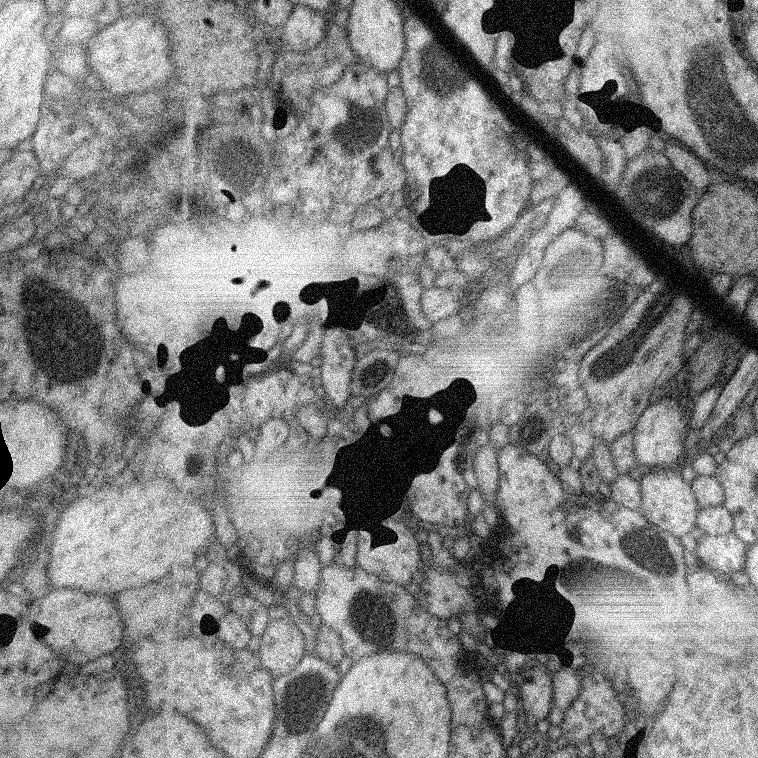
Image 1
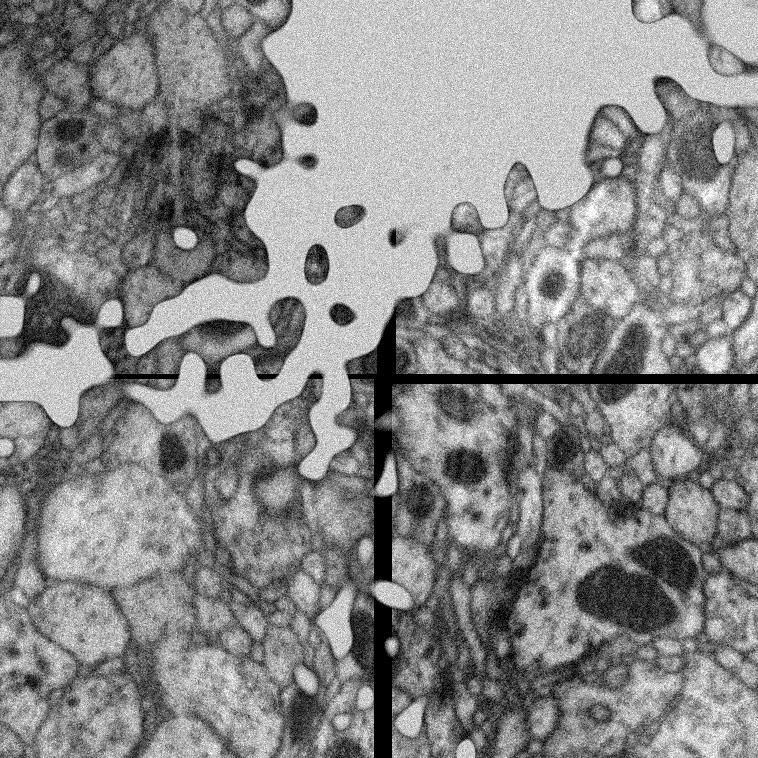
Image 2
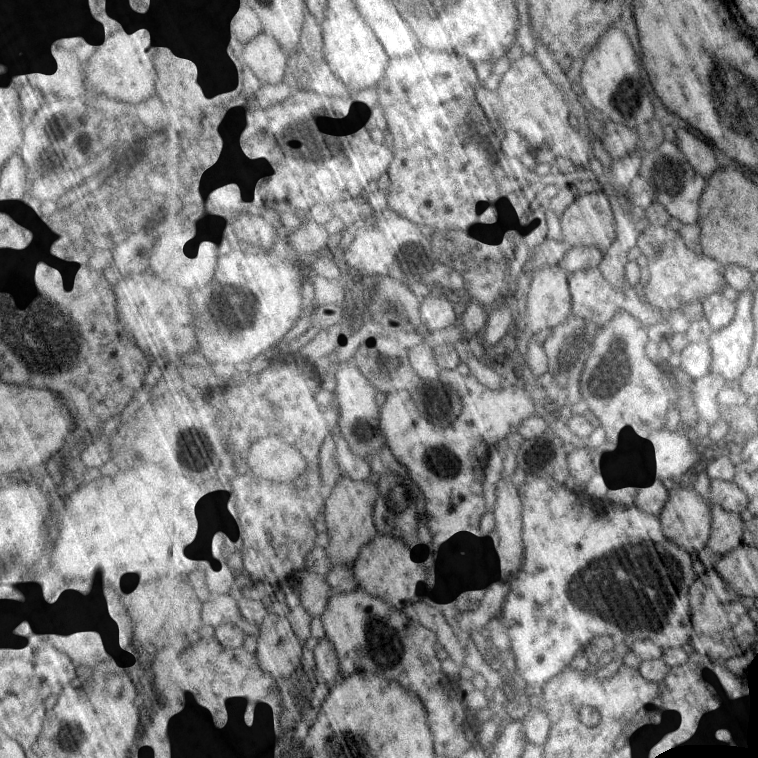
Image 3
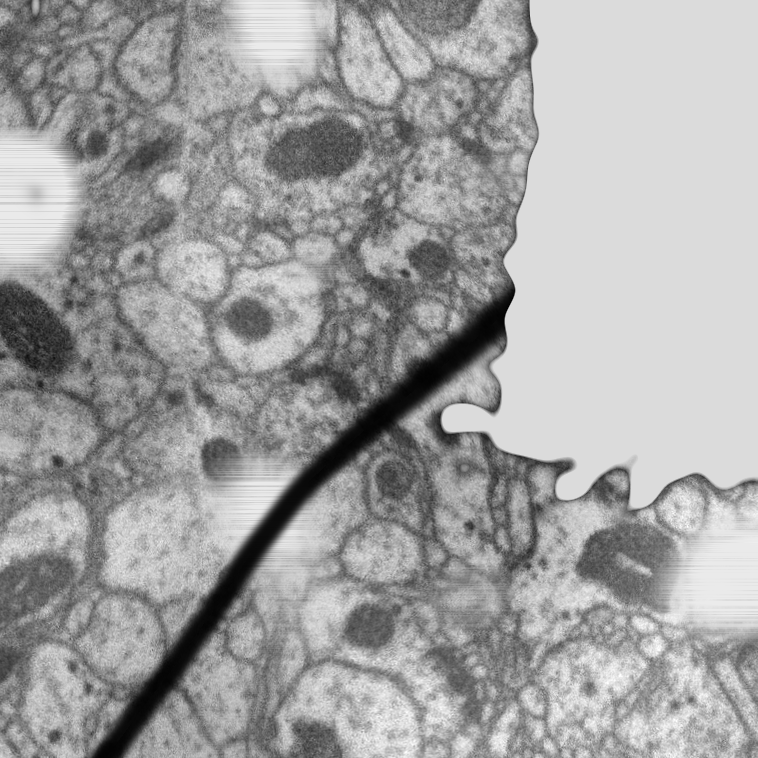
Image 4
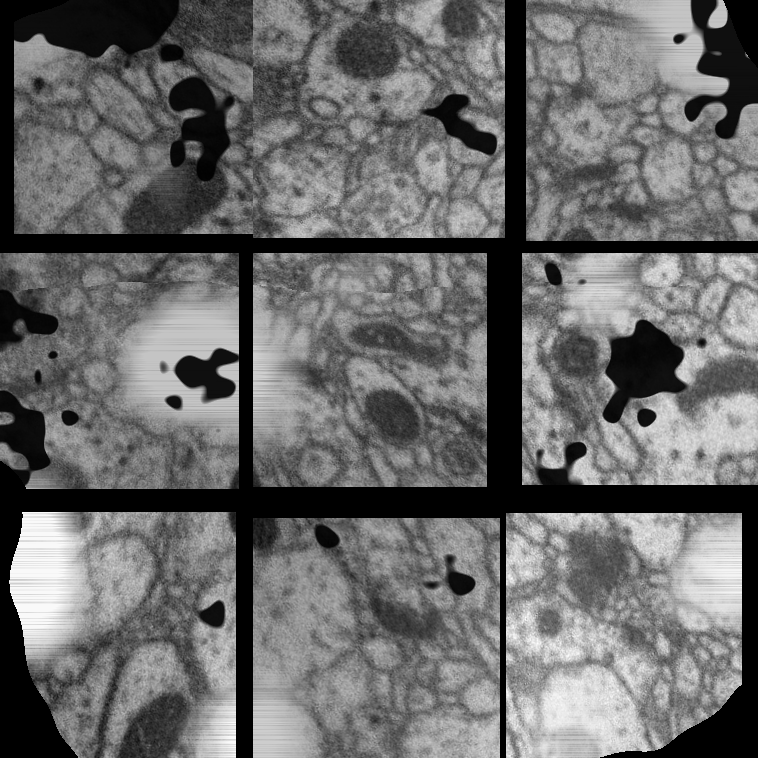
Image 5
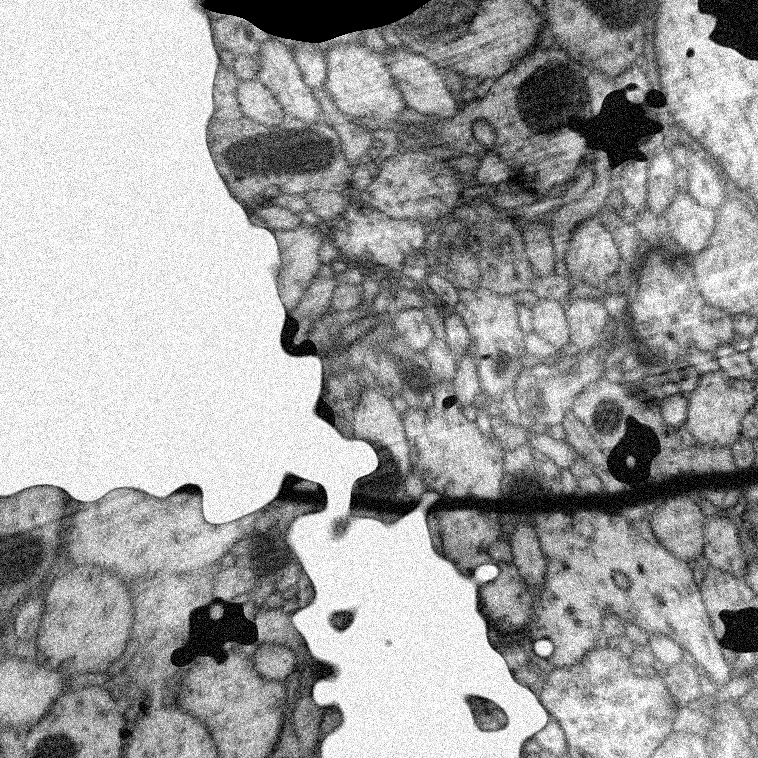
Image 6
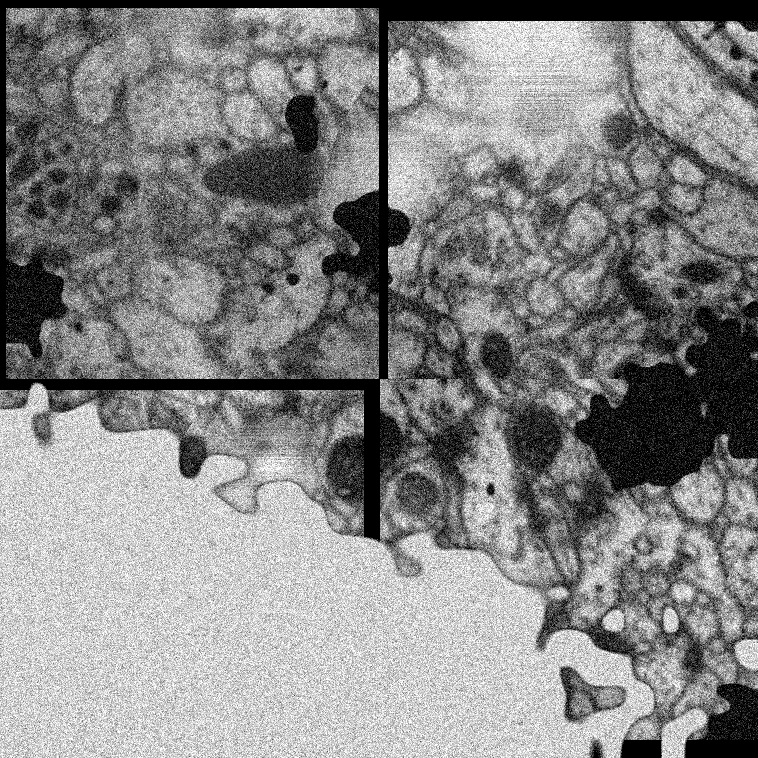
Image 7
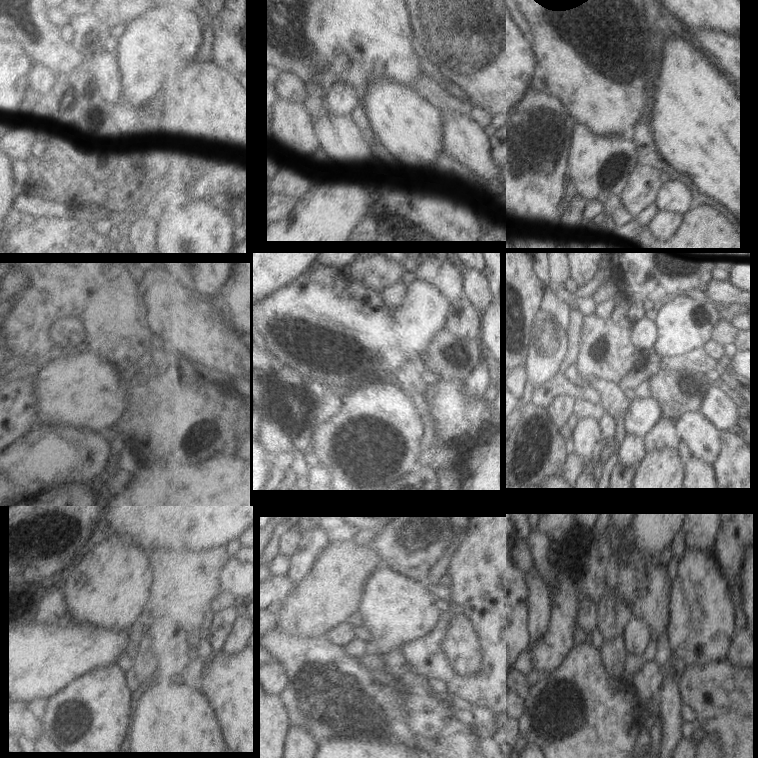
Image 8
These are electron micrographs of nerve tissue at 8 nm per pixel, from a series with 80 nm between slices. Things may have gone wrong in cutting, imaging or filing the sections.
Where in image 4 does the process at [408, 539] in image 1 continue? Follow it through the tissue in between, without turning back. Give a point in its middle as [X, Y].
[381, 552]

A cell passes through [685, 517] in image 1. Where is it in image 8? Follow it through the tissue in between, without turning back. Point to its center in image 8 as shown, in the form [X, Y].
[659, 480]

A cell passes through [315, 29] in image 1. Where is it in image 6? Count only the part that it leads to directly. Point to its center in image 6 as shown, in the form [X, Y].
[259, 104]

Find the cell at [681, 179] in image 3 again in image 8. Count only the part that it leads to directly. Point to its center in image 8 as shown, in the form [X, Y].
[666, 223]

